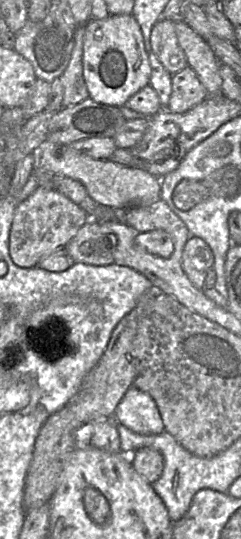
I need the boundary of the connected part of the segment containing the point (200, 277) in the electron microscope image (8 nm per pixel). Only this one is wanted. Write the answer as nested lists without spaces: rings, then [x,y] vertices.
[[[191,236],[182,253],[182,267],[190,281],[198,289],[205,289],[207,273],[214,264],[214,253],[200,237]]]

